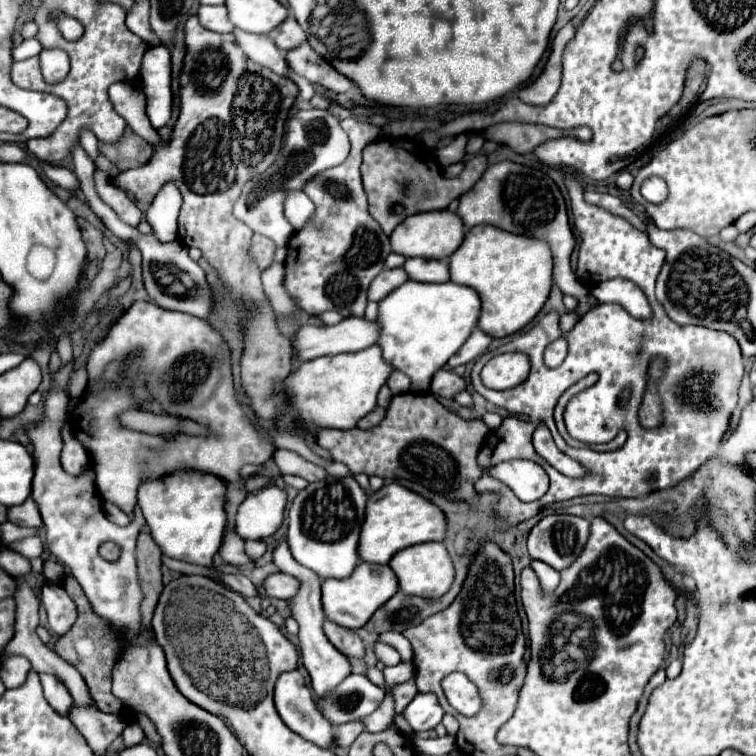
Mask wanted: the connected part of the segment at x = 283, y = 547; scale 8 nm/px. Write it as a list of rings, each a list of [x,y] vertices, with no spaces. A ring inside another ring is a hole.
[[[282,540],[274,548],[272,560],[274,560],[274,564],[278,566],[280,572],[284,572],[284,574],[288,574],[288,576],[292,576],[292,578],[296,578],[300,582],[300,588],[298,588],[296,596],[288,600],[288,606],[290,606],[292,618],[300,624],[300,652],[302,652],[304,668],[310,674],[312,688],[314,688],[316,696],[324,698],[326,692],[334,690],[348,674],[352,674],[352,666],[350,666],[348,658],[340,650],[336,650],[330,644],[330,640],[324,636],[324,632],[322,632],[322,624],[324,624],[324,610],[322,610],[322,602],[320,602],[320,582],[322,580],[312,570],[306,570],[304,566],[294,562],[294,558],[292,558],[292,554],[288,550],[286,540]]]

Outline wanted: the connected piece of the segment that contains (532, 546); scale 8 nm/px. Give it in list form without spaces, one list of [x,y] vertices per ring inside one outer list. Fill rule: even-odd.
[[[570,514],[544,516],[528,534],[528,552],[534,560],[550,564],[554,570],[566,568],[588,540],[590,522]]]

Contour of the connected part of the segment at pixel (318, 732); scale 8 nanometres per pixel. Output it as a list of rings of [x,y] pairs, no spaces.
[[[292,670],[292,672],[284,672],[278,682],[276,682],[276,688],[274,688],[274,704],[276,704],[276,710],[282,718],[282,722],[296,734],[300,734],[302,738],[318,744],[320,748],[326,748],[326,750],[332,750],[332,752],[342,752],[344,748],[338,748],[336,744],[336,732],[332,728],[332,724],[318,712],[316,708],[316,702],[312,700],[312,694],[310,690],[306,688],[304,684],[304,678],[298,670]]]

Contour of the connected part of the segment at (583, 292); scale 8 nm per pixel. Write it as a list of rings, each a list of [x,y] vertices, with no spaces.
[[[498,162],[492,164],[482,178],[468,190],[466,194],[460,196],[460,204],[456,214],[462,218],[464,228],[470,230],[472,226],[478,224],[492,224],[500,230],[520,234],[526,238],[536,238],[544,240],[554,258],[554,270],[552,270],[552,280],[554,284],[564,292],[572,294],[578,298],[580,304],[580,314],[590,310],[588,304],[588,290],[576,280],[576,274],[570,268],[570,254],[574,250],[574,236],[568,226],[568,214],[564,206],[564,198],[554,184],[554,180],[542,172],[542,170],[532,170],[522,164],[514,162]]]

